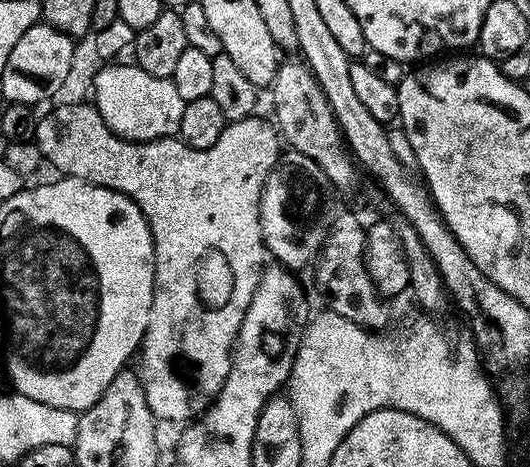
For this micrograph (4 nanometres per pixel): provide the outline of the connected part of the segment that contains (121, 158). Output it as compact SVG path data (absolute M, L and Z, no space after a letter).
M93 104L80 106L60 106L51 108L50 114L44 116L38 123L38 135L36 144L40 147L45 164L50 165L54 169L59 169L61 176L66 179L76 181L86 181L89 185L99 185L105 189L111 189L117 193L122 193L128 199L132 199L132 203L136 203L136 207L140 207L140 211L148 219L150 230L154 236L154 254L156 255L156 279L154 280L154 302L152 303L152 315L148 323L148 331L146 332L146 340L142 342L140 350L140 361L142 357L142 369L140 368L140 376L142 386L148 395L148 407L152 411L152 415L159 421L169 421L171 426L185 426L187 423L193 422L195 419L201 418L202 414L207 409L211 408L217 402L218 396L222 394L224 383L228 383L228 375L232 371L232 363L234 362L234 347L238 343L238 337L242 327L236 327L236 335L232 335L234 331L228 331L228 337L196 337L194 331L206 331L206 329L196 329L198 327L198 317L202 315L200 309L196 307L196 299L194 299L194 289L184 289L184 287L192 287L194 285L194 273L198 271L196 267L200 265L200 259L204 257L204 251L210 249L218 249L222 251L224 257L230 257L232 261L236 261L234 265L240 265L240 287L244 287L244 291L240 295L230 295L232 301L244 305L244 307L226 307L222 309L222 313L238 313L240 317L248 315L248 307L252 307L252 299L256 299L256 291L262 282L262 275L268 265L268 254L266 251L266 240L262 237L262 196L264 195L264 187L268 183L268 179L272 175L272 171L278 166L278 160L282 158L284 152L284 142L275 126L270 125L266 121L261 121L261 116L255 115L244 119L243 121L235 121L227 124L224 135L220 135L220 143L216 143L216 147L208 147L207 149L193 149L188 147L181 139L167 139L165 141L125 141L123 137L118 137L108 127L108 123L104 123L104 119L100 115L100 111Z

